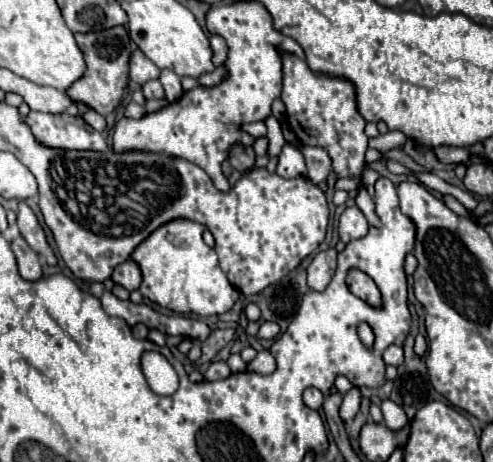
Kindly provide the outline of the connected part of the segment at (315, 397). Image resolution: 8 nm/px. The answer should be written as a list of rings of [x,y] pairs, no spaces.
[[[308,388],[308,390],[304,392],[304,402],[306,402],[306,406],[312,408],[312,410],[318,410],[318,408],[322,406],[322,400],[324,400],[324,396],[322,396],[320,390],[316,390],[316,388]]]

